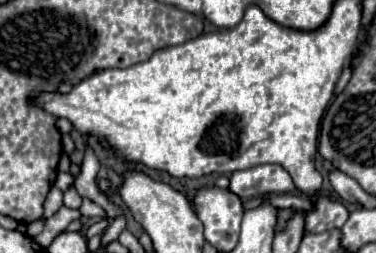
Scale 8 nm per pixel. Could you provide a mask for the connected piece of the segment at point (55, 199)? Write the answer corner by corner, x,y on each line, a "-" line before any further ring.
53,186
47,200
45,200
45,218
53,216
61,206
63,206
63,192

